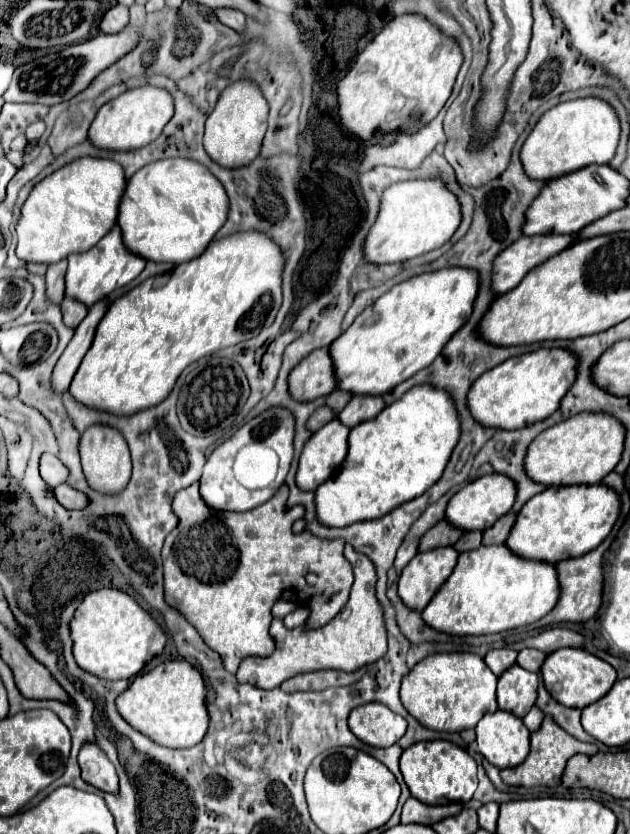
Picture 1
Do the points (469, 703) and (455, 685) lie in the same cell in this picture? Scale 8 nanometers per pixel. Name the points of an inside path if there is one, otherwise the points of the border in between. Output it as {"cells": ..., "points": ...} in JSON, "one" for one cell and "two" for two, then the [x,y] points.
{"cells":"one","points":[[460,694]]}

